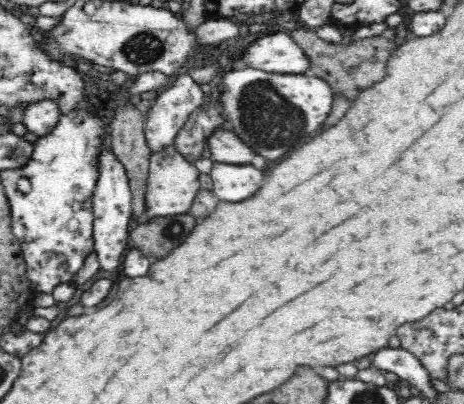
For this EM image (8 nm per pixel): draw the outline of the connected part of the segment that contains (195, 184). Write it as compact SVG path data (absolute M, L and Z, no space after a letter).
M174 145L159 152L153 152L148 164L148 177L145 194L145 213L136 219L136 223L145 223L147 218L166 217L193 212L193 201L201 189L199 171Z

